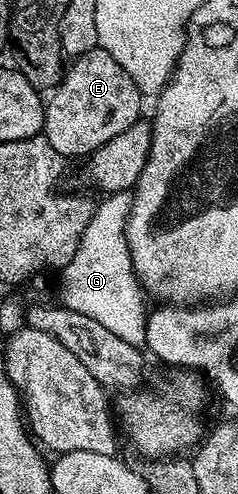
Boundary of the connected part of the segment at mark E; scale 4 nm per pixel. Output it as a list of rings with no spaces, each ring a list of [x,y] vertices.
[[[98,48],[87,52],[82,58],[76,59],[72,65],[73,67],[69,66],[64,71],[61,82],[48,95],[45,102],[45,128],[43,131],[43,137],[49,141],[51,148],[55,148],[55,152],[59,152],[61,157],[66,160],[81,157],[84,159],[103,144],[107,144],[107,140],[119,136],[119,132],[123,132],[123,128],[131,128],[131,124],[142,117],[143,95],[131,80],[131,76],[127,76],[127,72],[123,72],[123,68],[119,64],[119,60],[115,60],[115,56]]]

